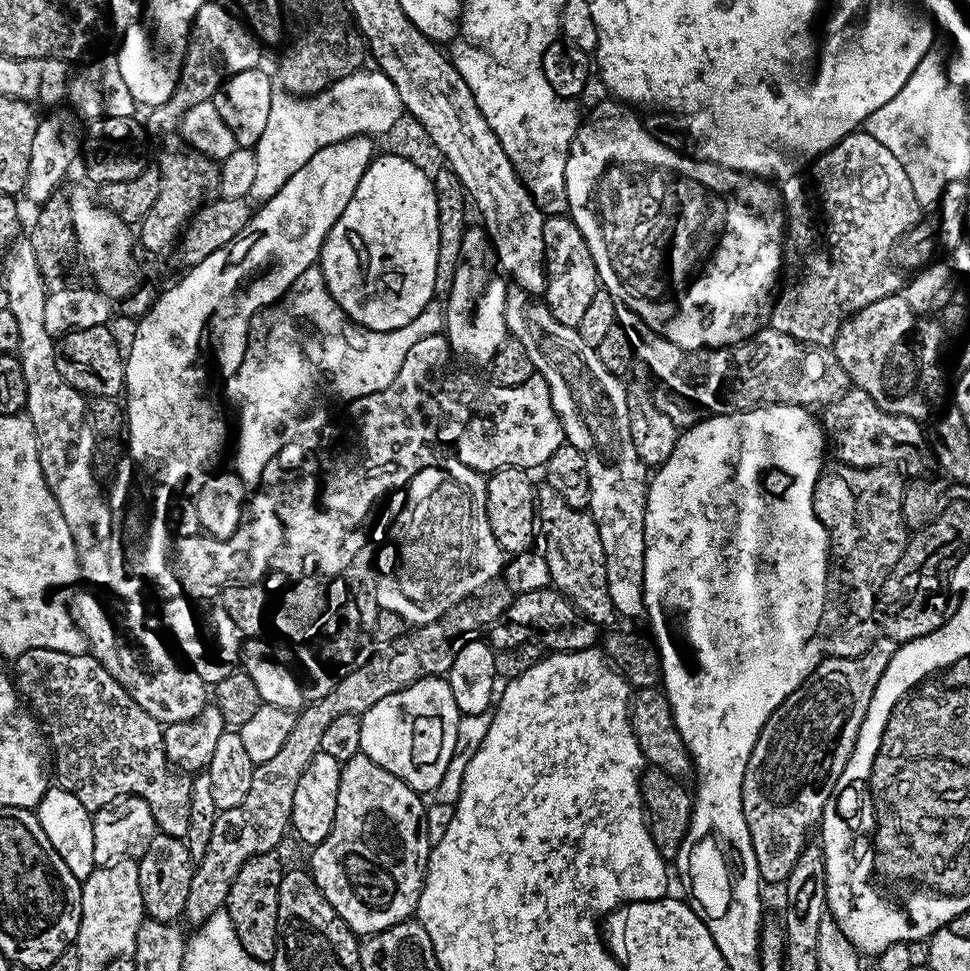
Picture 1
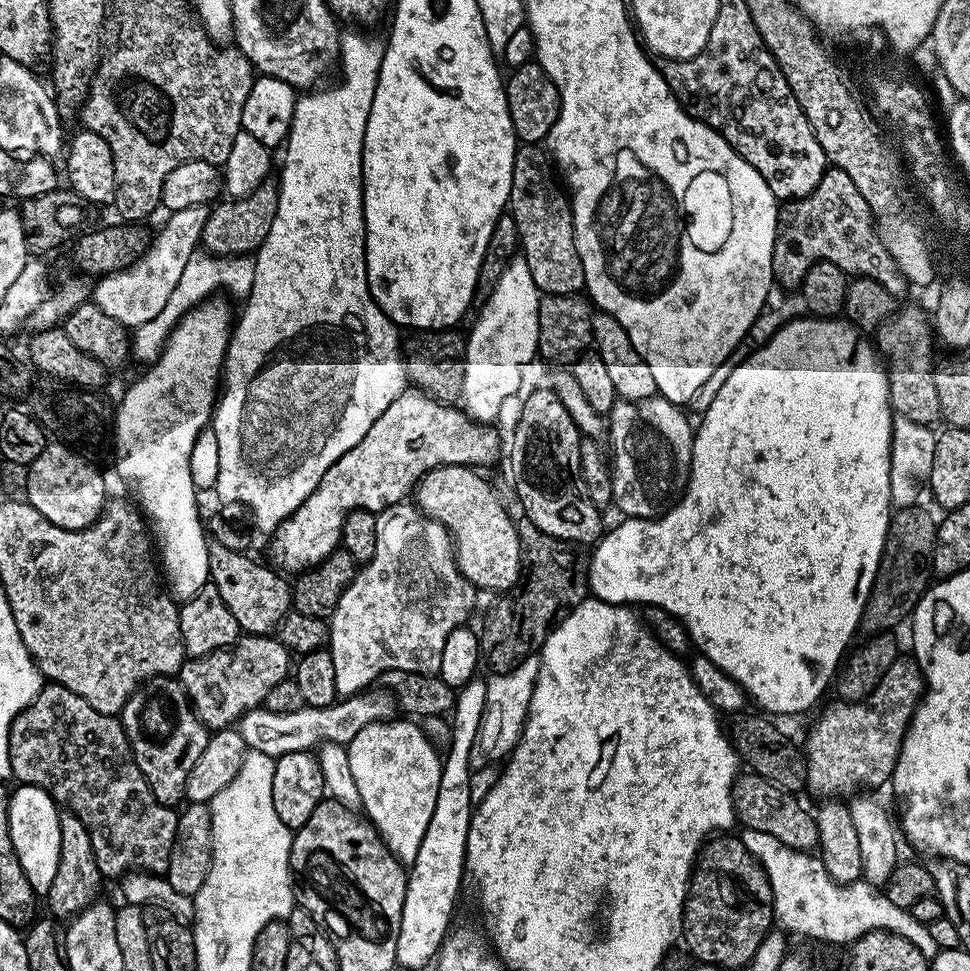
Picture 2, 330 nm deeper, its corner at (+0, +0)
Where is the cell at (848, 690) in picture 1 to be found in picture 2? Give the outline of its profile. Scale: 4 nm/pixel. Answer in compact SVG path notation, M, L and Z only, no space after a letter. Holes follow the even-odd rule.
M897 655L896 661L882 674L882 682L868 695L866 702L835 702L812 724L808 732L808 741L802 744L806 757L806 788L820 798L852 798L861 790L868 790L871 784L887 785L892 771L900 757L900 747L916 707L924 699L926 681L918 666L915 655Z

